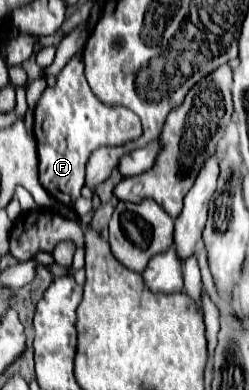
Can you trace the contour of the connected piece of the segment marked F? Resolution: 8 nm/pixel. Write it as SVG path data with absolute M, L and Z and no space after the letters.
M74 55L66 63L66 67L56 75L56 85L46 87L46 91L42 93L40 105L36 105L34 111L34 135L38 141L38 157L40 157L40 185L54 199L70 207L80 197L80 189L84 187L84 165L90 153L102 145L124 145L128 141L134 141L142 135L142 127L140 127L140 119L130 109L102 107L102 103L94 99L94 93L90 91L90 87L86 87L82 55Z

